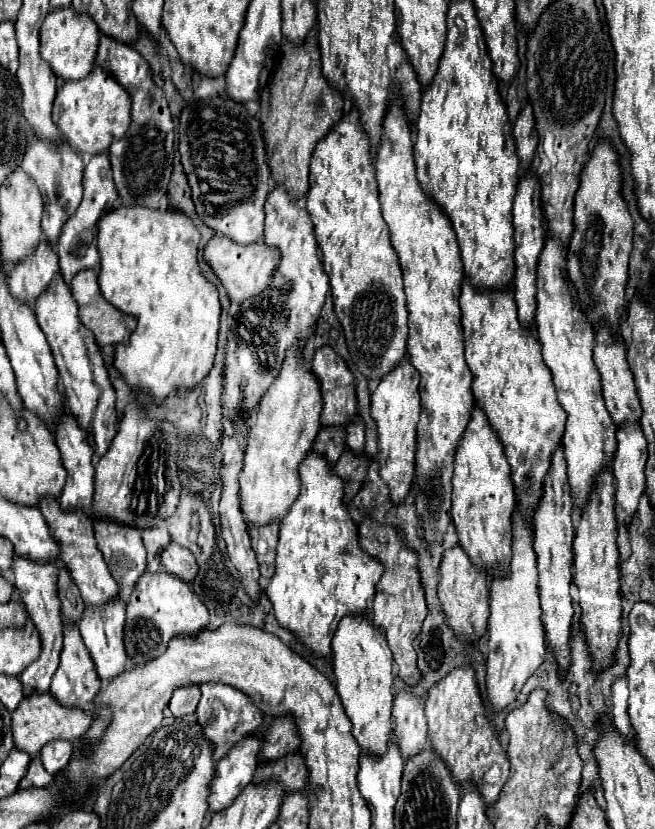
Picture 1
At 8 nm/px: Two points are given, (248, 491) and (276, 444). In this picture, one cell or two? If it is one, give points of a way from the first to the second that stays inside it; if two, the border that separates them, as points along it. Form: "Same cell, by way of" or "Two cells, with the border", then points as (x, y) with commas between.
Same cell, by way of (250, 475)

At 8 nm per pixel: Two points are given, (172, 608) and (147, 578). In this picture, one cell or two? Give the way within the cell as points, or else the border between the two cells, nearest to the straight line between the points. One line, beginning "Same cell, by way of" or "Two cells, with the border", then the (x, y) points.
Same cell, by way of (154, 587)

